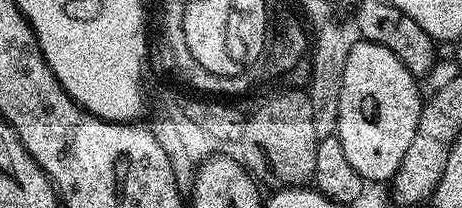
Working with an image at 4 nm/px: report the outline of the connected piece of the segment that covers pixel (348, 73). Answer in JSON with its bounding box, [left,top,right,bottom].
[337,39,425,182]

